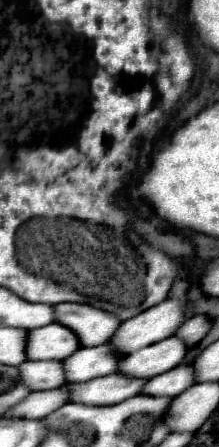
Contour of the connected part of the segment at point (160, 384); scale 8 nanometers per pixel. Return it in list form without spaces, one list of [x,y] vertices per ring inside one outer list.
[[[182,363],[182,365],[174,367],[172,371],[166,371],[162,375],[152,377],[142,393],[156,393],[156,395],[176,397],[176,395],[184,393],[184,389],[192,387],[194,383],[196,383],[196,371],[192,369],[192,365]]]

